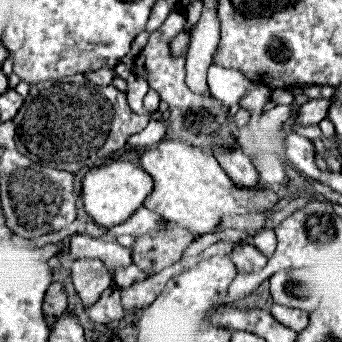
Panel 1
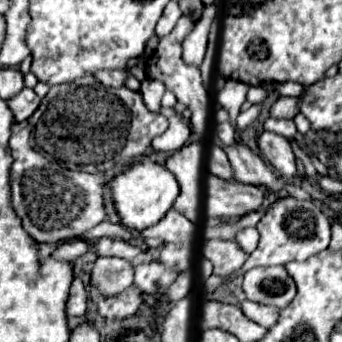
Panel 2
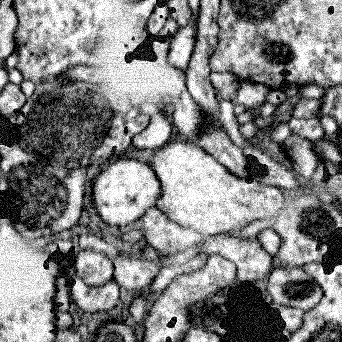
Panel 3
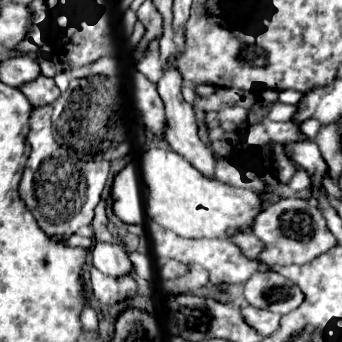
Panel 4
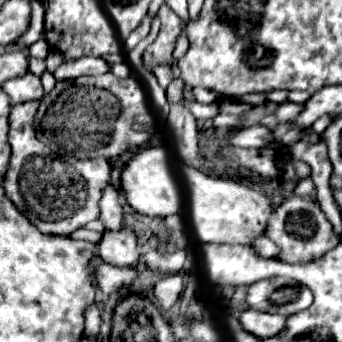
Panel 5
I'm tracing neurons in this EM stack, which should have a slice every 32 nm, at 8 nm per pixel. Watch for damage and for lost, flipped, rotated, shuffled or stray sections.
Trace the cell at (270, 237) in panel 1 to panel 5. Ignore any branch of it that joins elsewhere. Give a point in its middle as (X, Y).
(268, 248)

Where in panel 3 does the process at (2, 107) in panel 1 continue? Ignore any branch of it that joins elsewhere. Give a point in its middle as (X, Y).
(9, 101)

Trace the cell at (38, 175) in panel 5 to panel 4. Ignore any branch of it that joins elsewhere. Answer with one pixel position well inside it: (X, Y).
(65, 195)

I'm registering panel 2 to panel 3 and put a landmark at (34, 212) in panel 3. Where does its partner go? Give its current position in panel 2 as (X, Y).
(50, 214)

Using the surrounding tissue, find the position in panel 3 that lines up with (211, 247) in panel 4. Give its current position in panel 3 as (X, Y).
(238, 242)

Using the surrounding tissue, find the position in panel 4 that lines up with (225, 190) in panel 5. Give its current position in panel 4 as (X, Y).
(215, 188)

